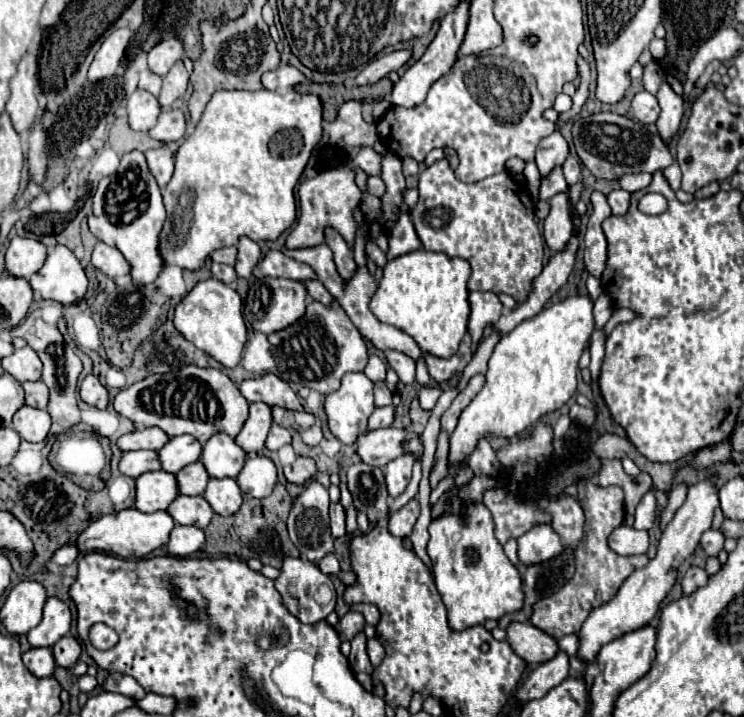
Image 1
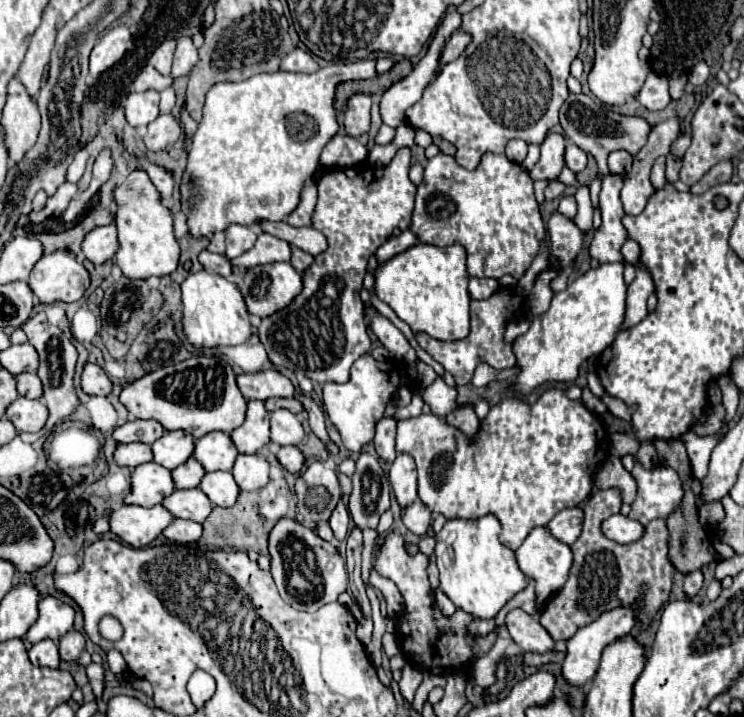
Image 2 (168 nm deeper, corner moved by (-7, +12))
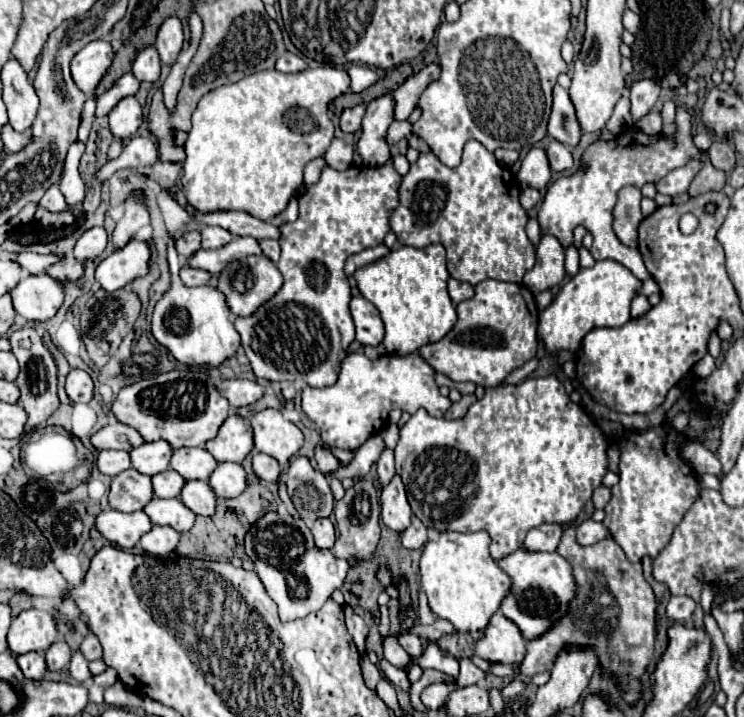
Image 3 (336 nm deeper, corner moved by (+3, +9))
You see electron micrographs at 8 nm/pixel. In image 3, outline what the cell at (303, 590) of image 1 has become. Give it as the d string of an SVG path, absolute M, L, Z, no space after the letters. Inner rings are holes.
M274 511L262 515L244 537L246 555L254 561L256 573L268 595L278 605L280 621L294 621L312 611L318 611L332 591L344 585L350 569L344 559L336 559L328 549L314 545L308 525L300 517L280 517Z

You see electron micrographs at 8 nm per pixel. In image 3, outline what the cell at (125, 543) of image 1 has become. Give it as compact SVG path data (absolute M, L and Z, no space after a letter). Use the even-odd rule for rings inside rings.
M106 509L96 517L96 529L116 547L130 549L134 547L144 533L152 529L152 523L144 511L120 513Z

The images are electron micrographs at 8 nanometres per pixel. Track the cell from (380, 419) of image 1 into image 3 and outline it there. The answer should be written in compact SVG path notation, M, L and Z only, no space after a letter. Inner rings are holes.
M386 449L382 455L380 455L380 459L378 459L378 475L380 475L380 483L382 483L382 487L384 485L388 485L390 483L390 479L394 477L394 453L390 451L390 449Z

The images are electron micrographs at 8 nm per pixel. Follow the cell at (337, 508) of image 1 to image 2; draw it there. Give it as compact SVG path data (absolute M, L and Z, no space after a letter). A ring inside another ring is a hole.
M340 500L338 506L336 506L336 510L334 510L332 516L330 516L330 528L332 528L334 536L336 536L340 542L346 538L348 526L350 526L350 514L348 514L346 504Z

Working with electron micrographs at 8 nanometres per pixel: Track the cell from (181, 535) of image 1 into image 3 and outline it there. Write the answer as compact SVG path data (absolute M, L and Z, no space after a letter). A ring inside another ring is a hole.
M152 527L148 533L142 535L140 539L140 547L148 553L148 555L154 555L154 557L168 557L176 545L178 545L178 539L180 539L180 533L172 531L172 527Z

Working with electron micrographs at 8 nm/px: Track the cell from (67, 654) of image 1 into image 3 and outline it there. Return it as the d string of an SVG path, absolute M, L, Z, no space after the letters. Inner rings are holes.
M56 641L44 653L44 657L46 657L46 665L50 671L60 671L70 663L70 647L64 641Z

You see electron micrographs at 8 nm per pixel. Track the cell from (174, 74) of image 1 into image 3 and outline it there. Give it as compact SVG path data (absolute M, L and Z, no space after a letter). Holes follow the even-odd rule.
M168 17L156 35L156 51L160 55L160 61L166 65L172 65L176 61L176 55L180 53L184 43L184 33L182 33L182 23L178 17Z

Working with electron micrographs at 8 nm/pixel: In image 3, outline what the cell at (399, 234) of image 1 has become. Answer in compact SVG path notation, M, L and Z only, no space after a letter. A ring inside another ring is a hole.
M378 245L378 247L374 247L374 249L368 249L368 251L360 251L360 253L356 253L356 255L350 255L350 257L346 259L344 271L346 271L346 275L350 277L358 267L364 267L364 265L368 265L368 263L374 263L376 259L384 257L386 253L388 253L388 249L386 249L384 245Z

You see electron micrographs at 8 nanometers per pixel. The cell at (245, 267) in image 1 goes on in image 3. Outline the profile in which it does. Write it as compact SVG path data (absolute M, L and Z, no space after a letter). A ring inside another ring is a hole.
M202 227L200 235L202 235L202 249L216 249L232 241L232 235L228 235L228 231L224 231L222 227Z

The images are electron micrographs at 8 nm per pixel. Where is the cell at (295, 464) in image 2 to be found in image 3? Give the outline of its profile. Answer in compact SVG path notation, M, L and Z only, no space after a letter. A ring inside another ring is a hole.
M254 453L254 457L252 457L252 469L254 469L256 477L262 479L262 481L276 481L278 475L280 475L280 465L270 455Z

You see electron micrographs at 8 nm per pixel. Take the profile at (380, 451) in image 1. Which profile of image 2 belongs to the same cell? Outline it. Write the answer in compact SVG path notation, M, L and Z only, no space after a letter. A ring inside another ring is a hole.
M546 390L532 406L522 402L522 400L516 400L516 398L506 398L498 406L490 408L486 420L480 424L478 436L474 436L474 440L470 440L470 442L468 442L468 436L464 436L456 428L450 428L444 420L440 420L434 414L420 414L416 418L400 420L398 422L398 430L396 430L396 452L406 452L406 454L410 454L416 460L416 466L418 466L418 496L432 512L444 514L448 520L450 518L478 518L478 516L484 516L484 514L492 512L502 524L500 542L504 546L508 546L510 550L516 550L524 542L524 538L528 536L528 532L534 526L548 524L562 508L578 506L582 500L586 500L590 496L590 492L592 492L592 474L594 474L594 468L596 468L596 458L598 458L598 464L600 464L608 456L608 436L606 436L606 430L604 430L602 422L590 410L586 410L582 400L568 400L568 396L562 390Z

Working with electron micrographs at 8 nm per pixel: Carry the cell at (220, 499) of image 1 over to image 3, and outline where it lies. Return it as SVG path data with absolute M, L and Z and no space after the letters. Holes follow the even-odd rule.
M186 481L180 493L180 501L196 515L212 515L216 495L206 481Z

